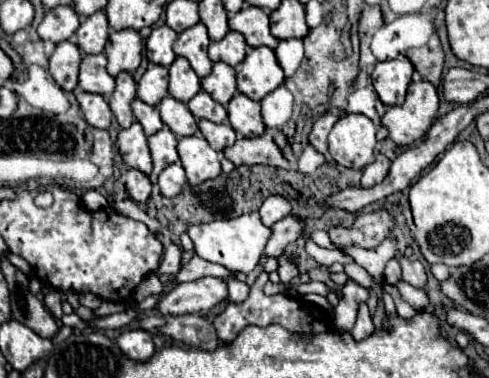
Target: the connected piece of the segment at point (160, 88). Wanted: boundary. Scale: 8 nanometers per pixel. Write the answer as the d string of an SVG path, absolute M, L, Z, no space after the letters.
M149 64L147 72L137 84L137 98L155 106L167 96L167 80L169 80L169 70L165 66Z

